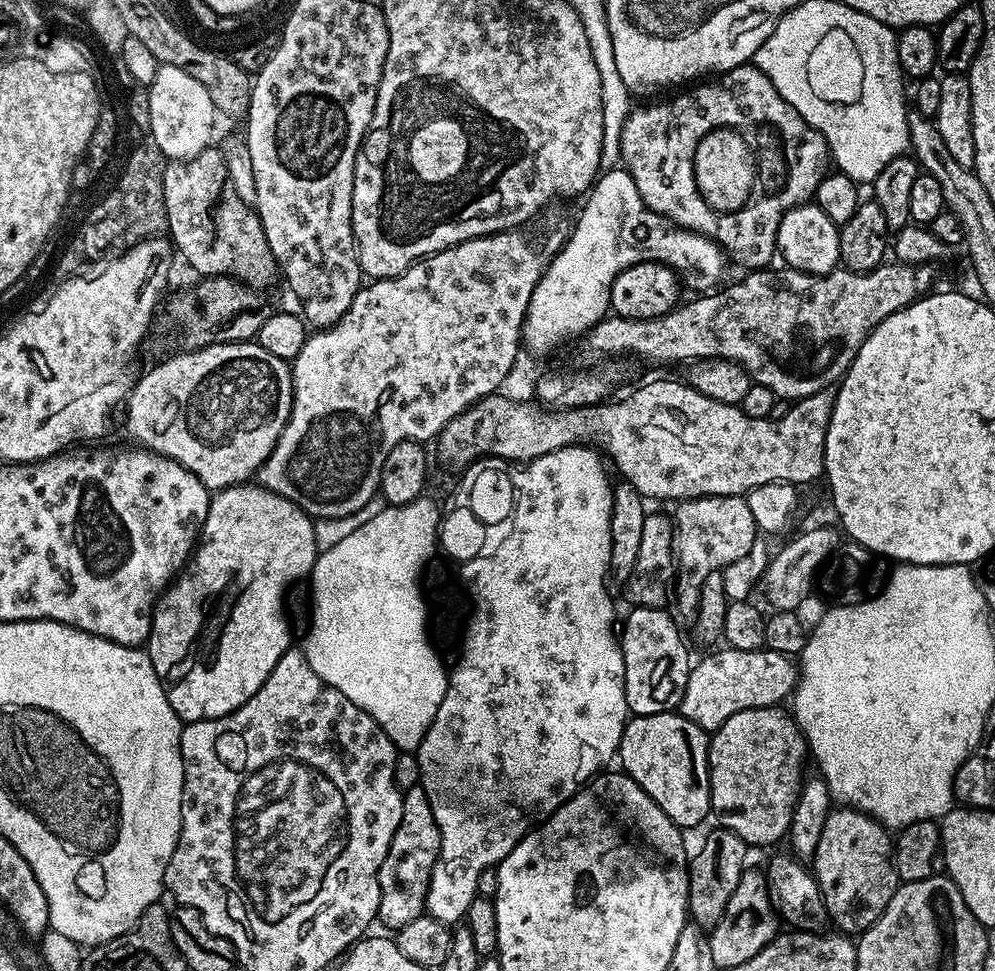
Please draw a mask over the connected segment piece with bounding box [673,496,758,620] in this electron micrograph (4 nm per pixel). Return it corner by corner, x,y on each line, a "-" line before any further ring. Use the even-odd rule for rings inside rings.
698,496
684,501
692,512
674,512
673,555
677,568
674,580
674,602
680,615
691,619
695,615
700,586
711,572
728,564
731,554
746,553
758,539
758,529
754,514
748,516
750,506
744,496
-
700,524
700,528
696,528
-
716,528
716,532
712,532

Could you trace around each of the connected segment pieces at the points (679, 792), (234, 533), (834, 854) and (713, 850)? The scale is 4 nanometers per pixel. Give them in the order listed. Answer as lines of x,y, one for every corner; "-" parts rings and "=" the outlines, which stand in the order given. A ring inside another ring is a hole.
675,711
649,716
632,716
624,726
618,749
618,761
620,760
621,764
619,767
658,805
662,814
666,814
666,818
673,820
681,830
698,827
712,812
712,795
708,777
709,739
709,733
703,728
=
252,482
219,489
211,497
198,547
183,575
159,597
152,631
146,636
147,654
181,722
216,720
238,710
278,666
278,658
293,643
284,617
284,591
295,580
305,579
315,566
315,529
313,517
293,500
=
847,806
837,807
829,812
822,826
822,836
818,838
818,848
814,861
814,875
820,892
824,895
824,905
828,911
828,919
836,924
841,933
862,934
886,910
890,898
898,887
898,877
889,856
890,836
883,824
879,824
865,812
858,812
=
717,827
704,840
704,845
691,857
688,870
688,916
691,923
700,930
710,930
722,918
734,886
738,886
740,873
745,871
744,851
746,845
738,834
726,828

